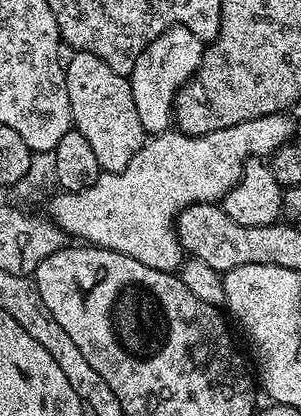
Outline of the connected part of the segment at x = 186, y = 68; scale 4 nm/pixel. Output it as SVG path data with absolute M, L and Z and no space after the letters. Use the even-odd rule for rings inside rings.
M171 27L166 29L166 33L154 37L154 41L146 45L138 61L134 61L134 69L130 76L134 109L138 109L138 117L149 136L159 135L173 126L172 106L176 104L176 95L198 69L205 46L205 40L194 37L190 29Z

